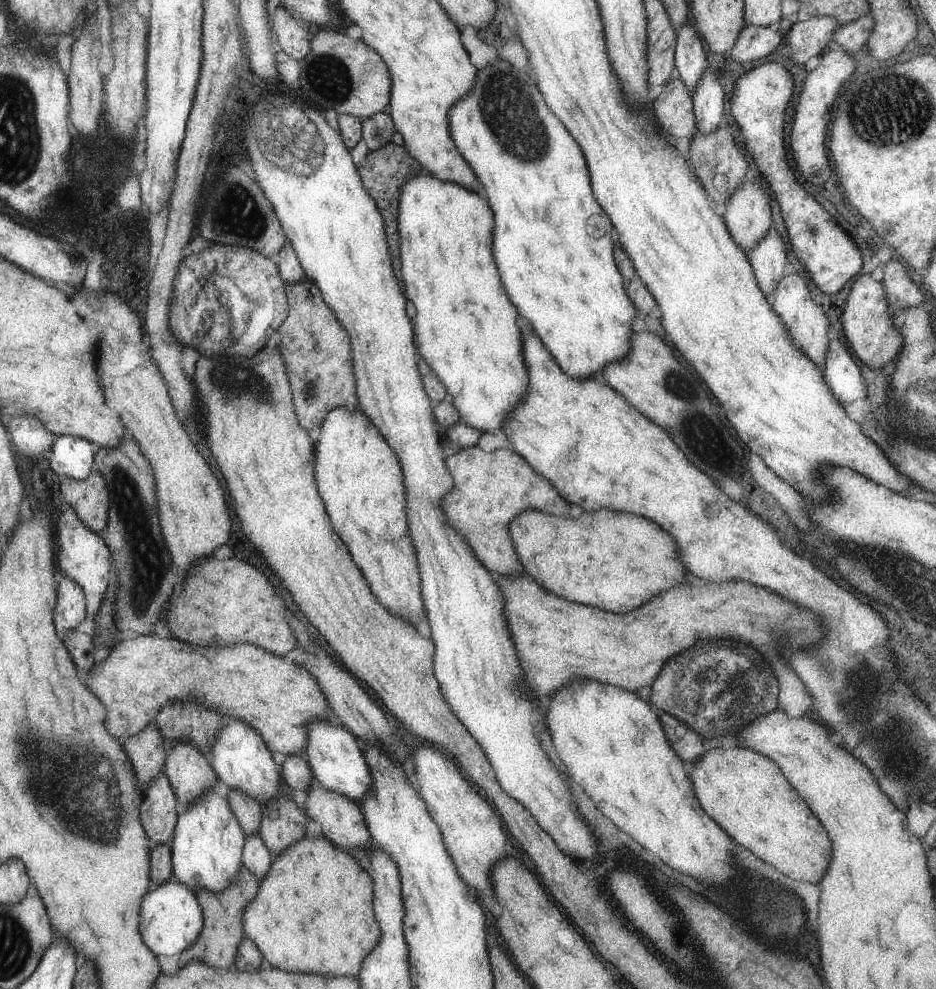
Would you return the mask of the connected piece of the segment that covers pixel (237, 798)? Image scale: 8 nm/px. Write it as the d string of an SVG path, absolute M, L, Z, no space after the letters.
M232 789L226 796L232 814L242 828L245 836L254 836L258 833L262 819L263 804L244 794L242 790Z

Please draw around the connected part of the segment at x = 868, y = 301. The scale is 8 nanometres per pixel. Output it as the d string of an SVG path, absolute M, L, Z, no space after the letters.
M862 275L854 282L841 316L841 335L847 340L847 344L850 344L850 350L854 352L853 356L859 358L872 370L884 368L890 360L895 360L902 348L903 338L893 325L892 311L881 281Z

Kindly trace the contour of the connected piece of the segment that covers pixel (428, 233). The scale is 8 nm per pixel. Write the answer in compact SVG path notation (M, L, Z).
M426 170L407 178L404 186L401 186L400 202L398 202L400 272L402 272L402 284L406 286L403 294L406 294L405 298L416 306L416 318L412 320L412 326L414 326L414 336L418 340L418 352L428 362L428 366L434 370L434 374L442 380L442 385L446 387L446 390L452 394L453 403L461 416L461 422L478 429L480 432L501 429L505 418L509 417L510 412L513 412L527 395L528 386L527 366L523 359L520 330L518 330L518 324L516 324L518 312L516 312L516 308L512 306L510 298L506 296L506 292L502 288L502 282L500 282L500 276L498 276L498 270L496 270L496 264L494 264L494 258L492 258L492 228L494 228L494 220L492 220L489 202L481 194L465 186L455 182L442 182Z

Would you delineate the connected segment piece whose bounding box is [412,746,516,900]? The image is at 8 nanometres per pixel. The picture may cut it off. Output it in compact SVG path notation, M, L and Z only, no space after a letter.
M418 746L412 753L412 760L418 794L426 804L430 817L436 822L461 879L468 886L476 888L486 900L486 894L494 894L490 884L493 866L500 859L516 854L500 822L501 818L462 777L459 766L448 754L434 746Z

